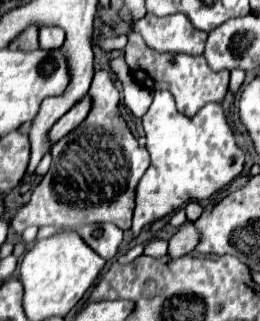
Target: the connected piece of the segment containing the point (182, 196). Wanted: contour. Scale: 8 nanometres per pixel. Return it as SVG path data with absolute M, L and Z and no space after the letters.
M154 92L154 102L142 118L146 132L146 150L150 152L150 168L142 176L136 190L136 210L132 238L138 238L142 226L172 214L192 200L210 198L228 186L244 170L244 152L238 148L232 128L222 106L208 104L196 116L188 118L176 110L172 94Z

